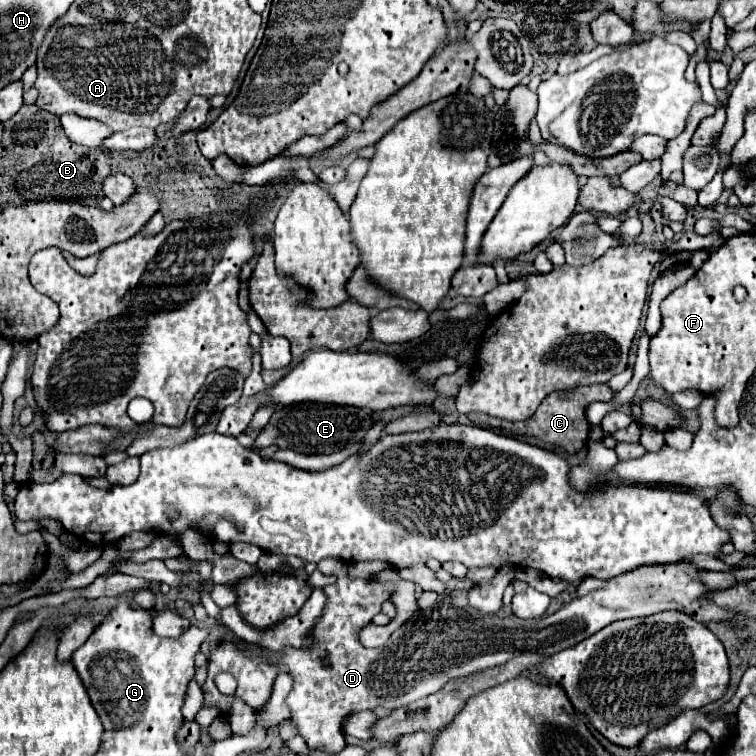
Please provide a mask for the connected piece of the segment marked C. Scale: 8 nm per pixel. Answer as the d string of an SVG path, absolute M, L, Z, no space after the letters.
M596 384L596 386L582 386L582 388L574 388L572 390L574 394L570 398L564 398L560 396L560 392L552 392L548 398L544 398L544 402L538 406L536 414L532 414L532 418L524 420L524 422L508 422L508 420L498 420L494 416L488 416L488 414L468 414L468 418L472 420L472 424L476 426L482 426L482 428L500 428L504 432L516 432L516 436L524 436L524 438L536 438L540 442L546 442L546 444L552 444L552 446L560 446L564 448L568 454L576 454L584 448L586 444L586 438L588 438L588 422L586 422L586 416L584 416L584 410L590 402L596 402L596 400L610 400L612 398L612 392L606 384Z

